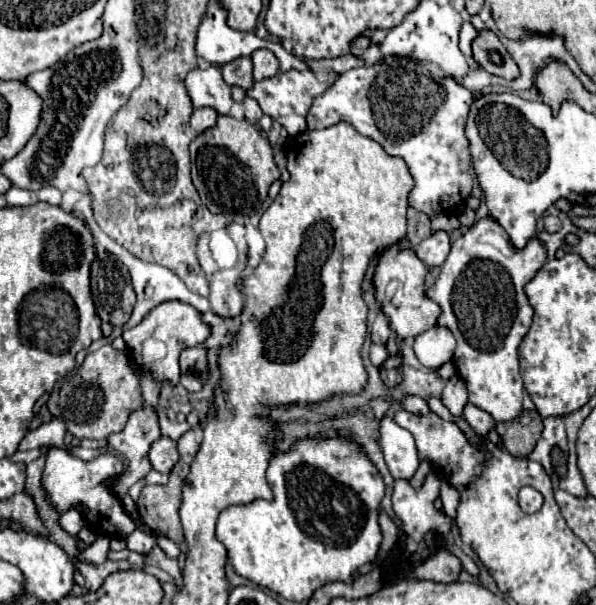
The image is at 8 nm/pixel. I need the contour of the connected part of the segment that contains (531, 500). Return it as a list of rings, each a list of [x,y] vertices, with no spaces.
[[[523,488],[519,492],[519,506],[523,512],[537,512],[543,504],[543,496],[533,488]]]

